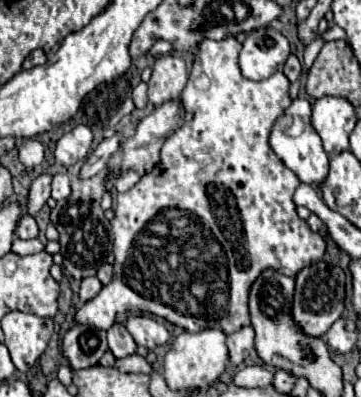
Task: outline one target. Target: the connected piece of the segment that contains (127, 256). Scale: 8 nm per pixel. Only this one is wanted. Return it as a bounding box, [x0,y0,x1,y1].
[73,37,325,335]

